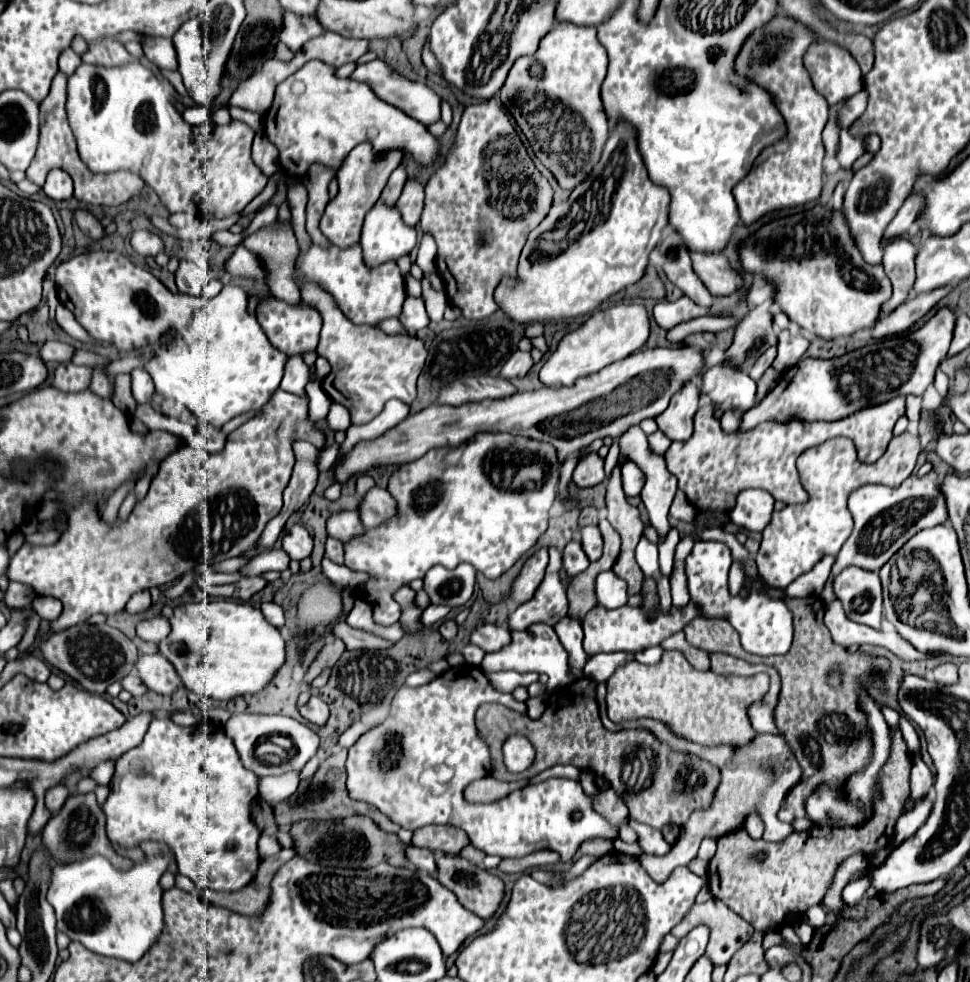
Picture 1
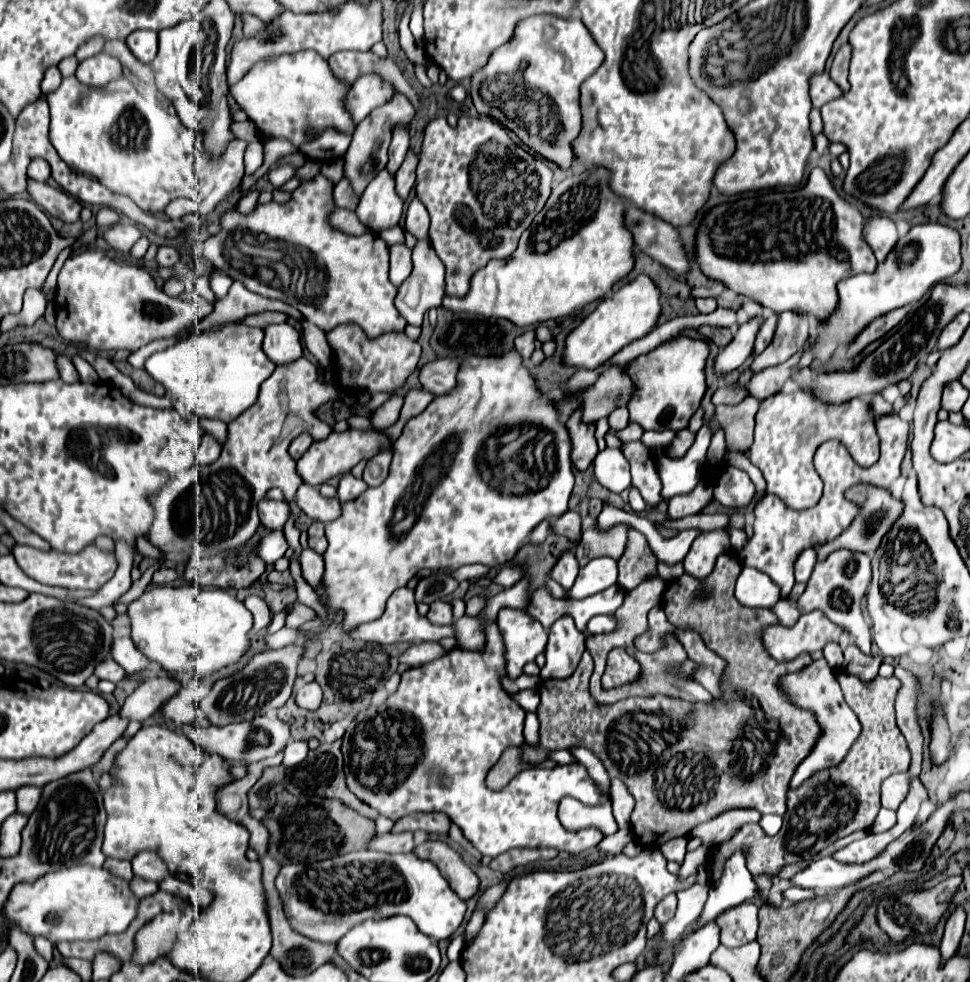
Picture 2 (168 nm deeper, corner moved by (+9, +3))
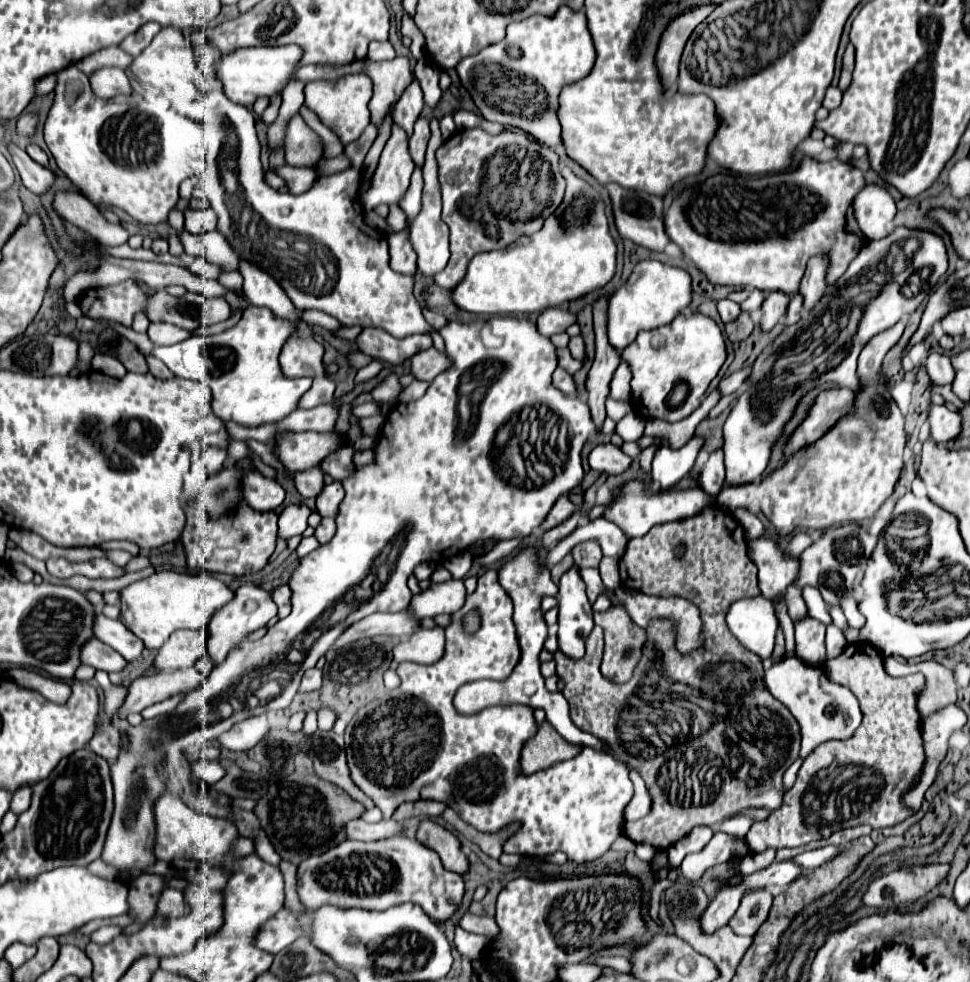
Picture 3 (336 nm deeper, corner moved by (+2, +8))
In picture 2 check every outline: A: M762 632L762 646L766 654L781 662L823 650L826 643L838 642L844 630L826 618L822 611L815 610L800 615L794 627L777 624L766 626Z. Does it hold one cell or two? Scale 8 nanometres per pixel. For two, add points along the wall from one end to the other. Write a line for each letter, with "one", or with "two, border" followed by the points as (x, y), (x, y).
A: one

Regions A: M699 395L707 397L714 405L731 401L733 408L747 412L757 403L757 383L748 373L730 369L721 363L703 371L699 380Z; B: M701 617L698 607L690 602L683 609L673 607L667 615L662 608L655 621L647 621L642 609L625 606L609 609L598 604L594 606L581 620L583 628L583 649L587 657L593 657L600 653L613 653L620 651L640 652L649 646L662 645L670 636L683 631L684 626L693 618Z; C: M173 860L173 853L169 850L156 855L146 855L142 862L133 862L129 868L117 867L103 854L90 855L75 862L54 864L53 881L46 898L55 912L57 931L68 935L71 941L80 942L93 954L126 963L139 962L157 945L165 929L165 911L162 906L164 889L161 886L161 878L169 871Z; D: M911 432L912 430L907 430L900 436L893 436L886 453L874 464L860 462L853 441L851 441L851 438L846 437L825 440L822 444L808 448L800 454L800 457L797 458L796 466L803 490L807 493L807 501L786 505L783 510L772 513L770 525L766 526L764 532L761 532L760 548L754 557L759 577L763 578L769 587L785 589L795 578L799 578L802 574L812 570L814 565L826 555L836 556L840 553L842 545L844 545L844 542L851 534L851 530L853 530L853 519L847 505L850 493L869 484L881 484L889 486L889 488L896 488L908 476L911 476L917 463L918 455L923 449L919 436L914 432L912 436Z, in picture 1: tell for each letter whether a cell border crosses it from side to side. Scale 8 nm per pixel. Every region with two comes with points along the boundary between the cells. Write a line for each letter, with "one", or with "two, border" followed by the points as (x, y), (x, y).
A: one
B: one
C: one
D: one

